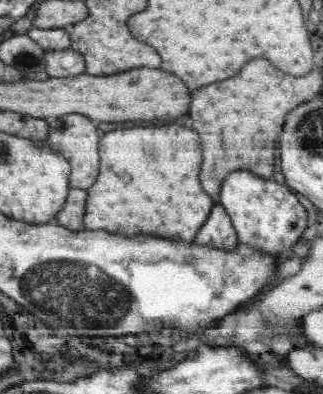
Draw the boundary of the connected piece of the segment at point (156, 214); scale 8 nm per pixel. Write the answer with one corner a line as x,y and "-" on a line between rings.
180,125
132,127
106,133
102,137
102,177
98,177
98,185
92,185
90,189
90,209
86,209
85,229
110,229
110,233
124,237
152,235
192,241
214,205
198,181
200,163
202,153
198,133

